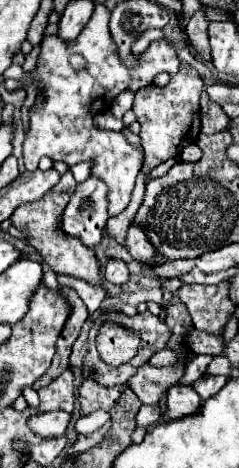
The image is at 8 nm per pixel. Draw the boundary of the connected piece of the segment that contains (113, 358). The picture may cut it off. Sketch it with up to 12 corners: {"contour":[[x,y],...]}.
{"contour":[[104,322],[96,342],[102,360],[120,366],[136,354],[140,336]]}

